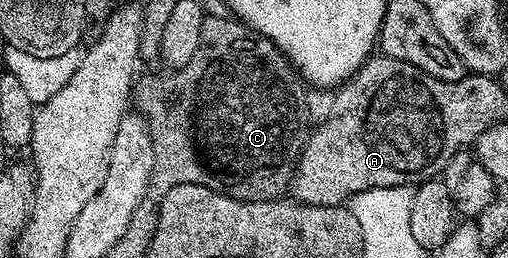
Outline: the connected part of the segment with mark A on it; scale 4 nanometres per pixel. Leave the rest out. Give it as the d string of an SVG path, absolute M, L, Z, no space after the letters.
M384 55L368 57L352 77L338 86L342 96L335 101L330 120L315 134L315 139L295 164L295 176L289 186L290 196L306 205L333 207L344 204L361 191L398 185L414 187L438 178L453 155L475 143L473 135L469 135L469 127L465 131L467 85L471 91L471 75L459 82L445 82L401 59Z

